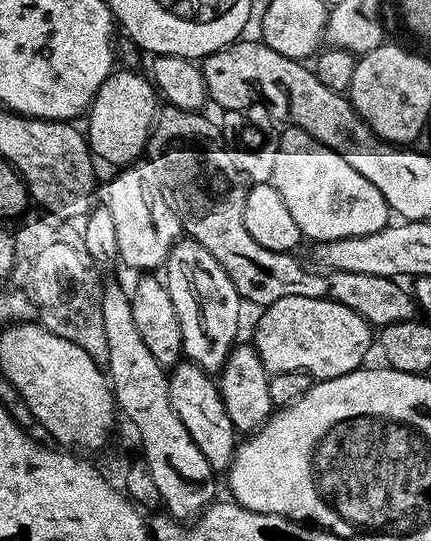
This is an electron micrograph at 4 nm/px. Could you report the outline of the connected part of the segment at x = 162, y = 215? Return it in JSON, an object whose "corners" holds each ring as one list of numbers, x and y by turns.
{"corners":[[136,161,118,168,119,171,107,183,107,192,101,195,102,202,106,204,114,218,114,232,117,235,118,262,124,267,132,267,140,273,151,273,166,264,173,245,178,243,184,234,179,224,177,213,165,205,165,197,161,197,161,185,157,185,157,173,153,173,153,165,146,161]]}

